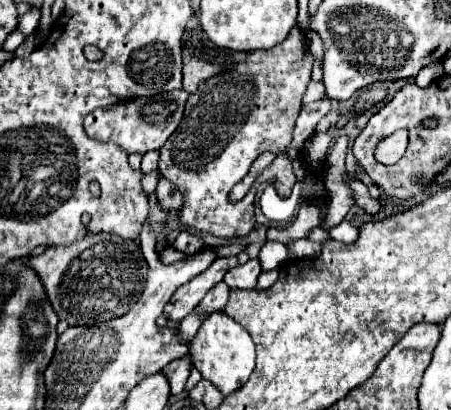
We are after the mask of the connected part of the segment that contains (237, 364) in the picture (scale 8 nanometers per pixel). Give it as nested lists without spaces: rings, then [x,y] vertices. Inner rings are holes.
[[[213,312],[201,324],[199,332],[191,340],[189,354],[193,356],[195,368],[201,372],[205,380],[209,380],[221,394],[231,394],[239,390],[255,368],[255,342],[251,340],[249,332],[221,312]]]

